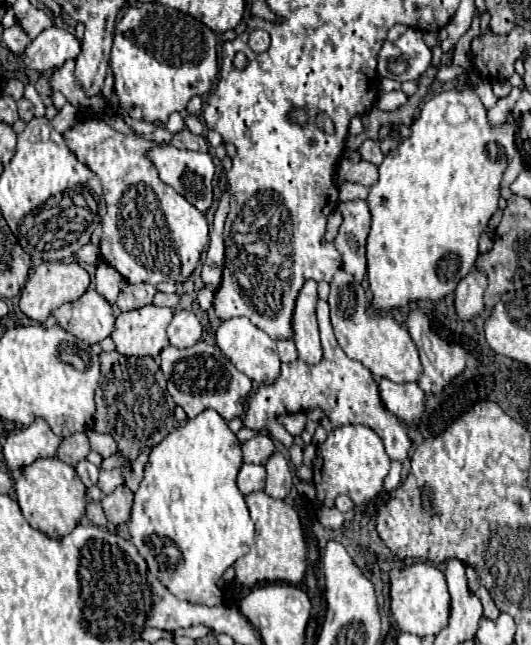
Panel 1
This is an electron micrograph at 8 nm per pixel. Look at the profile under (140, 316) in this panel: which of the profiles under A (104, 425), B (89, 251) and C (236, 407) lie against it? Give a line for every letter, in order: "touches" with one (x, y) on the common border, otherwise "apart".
A: touches (135, 355)
B: apart
C: touches (161, 350)

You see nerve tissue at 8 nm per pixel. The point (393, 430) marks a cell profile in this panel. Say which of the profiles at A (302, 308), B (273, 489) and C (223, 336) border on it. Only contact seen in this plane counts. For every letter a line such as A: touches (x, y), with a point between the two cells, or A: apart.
A: touches (318, 336)
B: apart
C: touches (272, 381)

